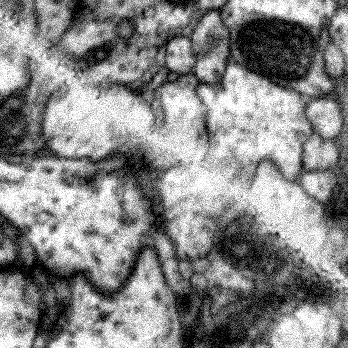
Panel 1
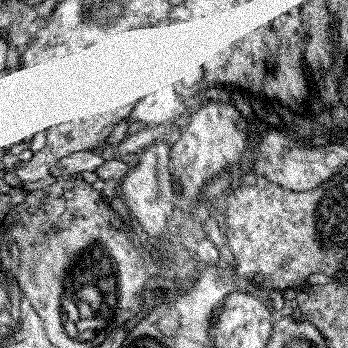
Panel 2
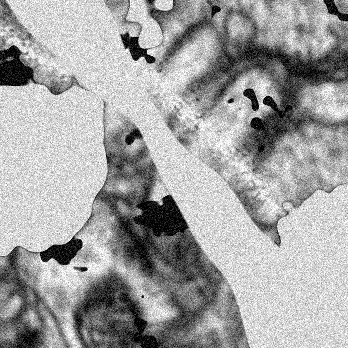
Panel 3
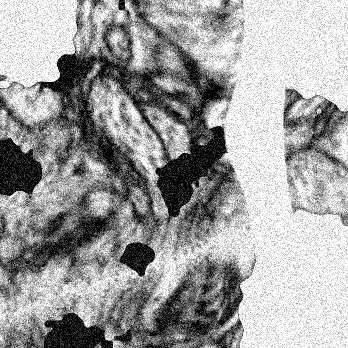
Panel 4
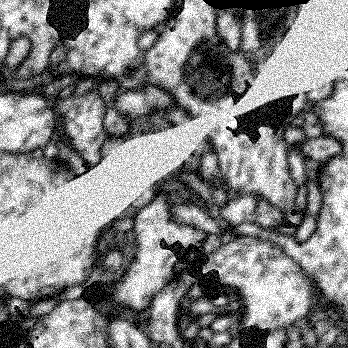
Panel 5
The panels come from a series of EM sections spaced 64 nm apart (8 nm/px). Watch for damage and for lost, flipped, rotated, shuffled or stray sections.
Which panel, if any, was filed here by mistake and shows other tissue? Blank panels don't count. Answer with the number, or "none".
1

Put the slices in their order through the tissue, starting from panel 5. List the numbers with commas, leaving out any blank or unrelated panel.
5, 2, 3, 4

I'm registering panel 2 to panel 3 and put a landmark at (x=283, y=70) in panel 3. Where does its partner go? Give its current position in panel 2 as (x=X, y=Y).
(x=247, y=111)

